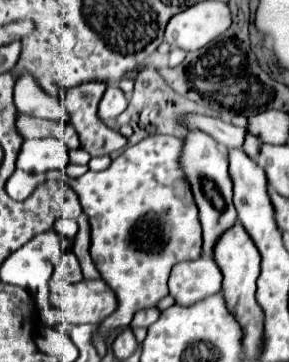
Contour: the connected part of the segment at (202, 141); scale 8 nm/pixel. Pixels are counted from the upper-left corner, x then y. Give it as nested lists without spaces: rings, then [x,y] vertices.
[[[193,131],[185,139],[181,163],[183,163],[183,169],[191,183],[195,203],[199,207],[199,219],[203,225],[203,253],[213,257],[213,247],[219,241],[219,237],[237,223],[237,213],[233,207],[233,181],[227,171],[229,169],[227,153],[225,153],[225,149],[221,149],[217,145],[217,141],[211,135],[207,135],[203,131]]]

